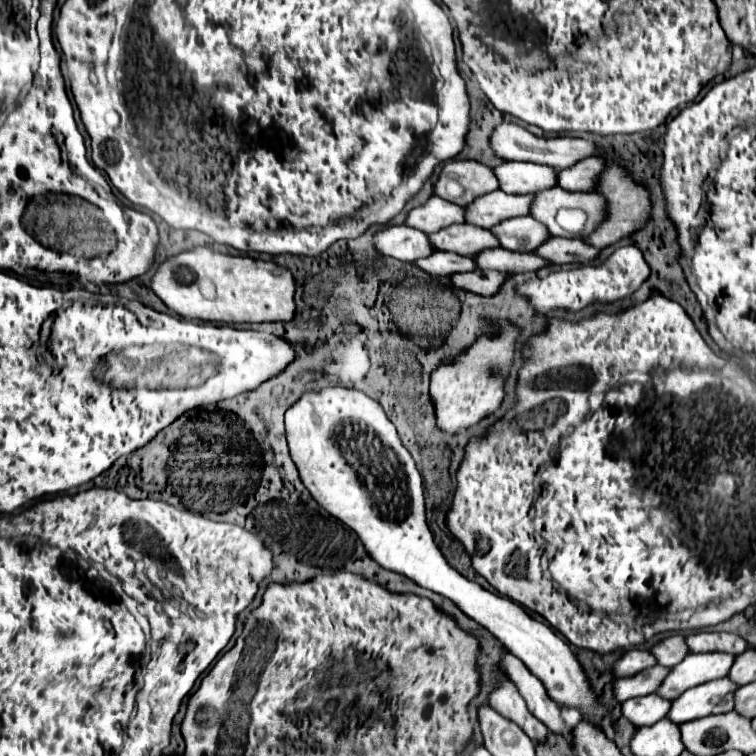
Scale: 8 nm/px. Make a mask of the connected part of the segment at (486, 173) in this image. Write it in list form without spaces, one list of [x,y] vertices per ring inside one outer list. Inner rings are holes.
[[[450,160],[444,164],[442,174],[436,182],[436,196],[466,206],[472,204],[478,196],[498,190],[498,178],[494,170],[474,162],[474,160]]]

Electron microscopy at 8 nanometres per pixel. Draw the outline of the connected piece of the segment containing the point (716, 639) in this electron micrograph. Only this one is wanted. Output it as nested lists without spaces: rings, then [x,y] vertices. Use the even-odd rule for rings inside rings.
[[[698,632],[686,636],[690,652],[730,652],[742,654],[748,648],[748,642],[730,632]]]

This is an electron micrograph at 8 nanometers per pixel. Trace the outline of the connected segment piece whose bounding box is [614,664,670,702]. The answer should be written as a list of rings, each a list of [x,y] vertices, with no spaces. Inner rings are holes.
[[[652,666],[646,668],[644,672],[630,676],[630,678],[618,678],[614,684],[614,696],[620,702],[626,702],[630,698],[638,698],[638,696],[646,696],[646,694],[654,694],[658,684],[662,684],[662,678],[666,678],[666,672],[670,668],[666,666]]]

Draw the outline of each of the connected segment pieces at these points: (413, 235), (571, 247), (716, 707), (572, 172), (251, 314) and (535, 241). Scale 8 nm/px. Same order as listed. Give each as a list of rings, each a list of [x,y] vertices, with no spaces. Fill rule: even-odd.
[[[390,226],[378,232],[372,240],[374,248],[384,254],[392,256],[402,262],[414,262],[422,256],[430,256],[434,248],[430,248],[430,240],[426,232],[414,230],[410,226]]]
[[[550,238],[536,250],[536,254],[552,260],[554,264],[588,264],[600,256],[600,250],[578,238]]]
[[[718,678],[702,686],[694,686],[672,702],[672,708],[666,718],[676,724],[684,724],[704,716],[730,712],[734,708],[736,690],[738,684],[734,684],[730,678]]]
[[[586,158],[572,168],[558,172],[558,186],[570,192],[594,192],[594,180],[598,172],[604,172],[606,162],[602,158]]]
[[[194,248],[168,258],[152,280],[156,296],[178,316],[188,320],[222,324],[290,322],[296,312],[294,276],[276,262],[252,260],[248,256],[228,256],[210,248]],[[204,280],[204,294],[202,294]]]
[[[532,216],[504,220],[502,224],[494,226],[492,232],[498,236],[504,248],[518,252],[534,252],[534,248],[538,248],[538,244],[542,244],[542,240],[546,240],[550,234],[548,228],[538,224],[538,220]]]

